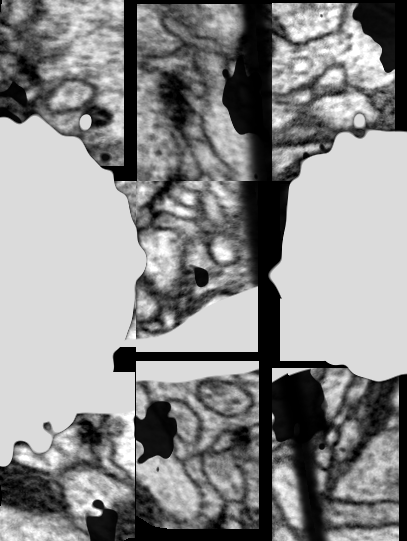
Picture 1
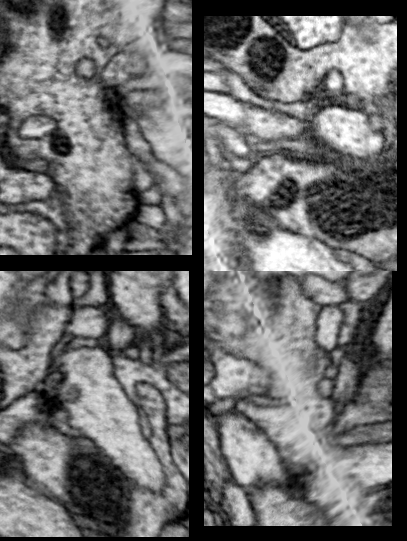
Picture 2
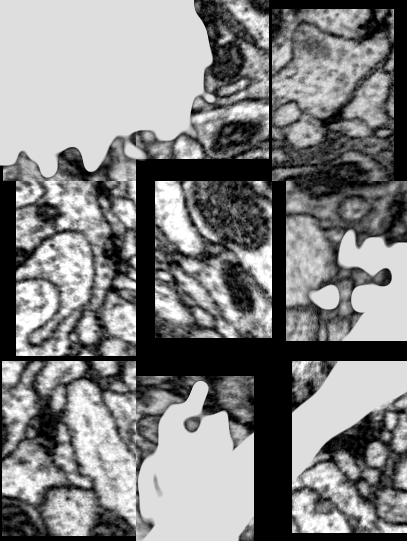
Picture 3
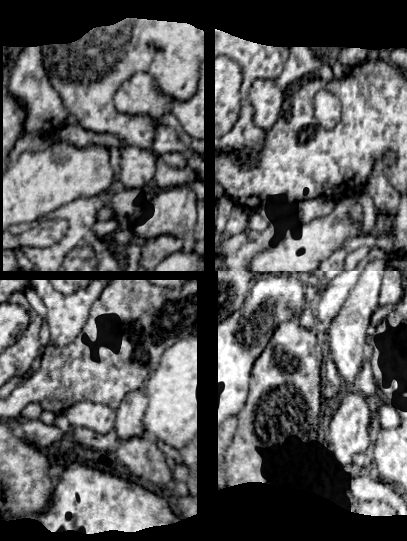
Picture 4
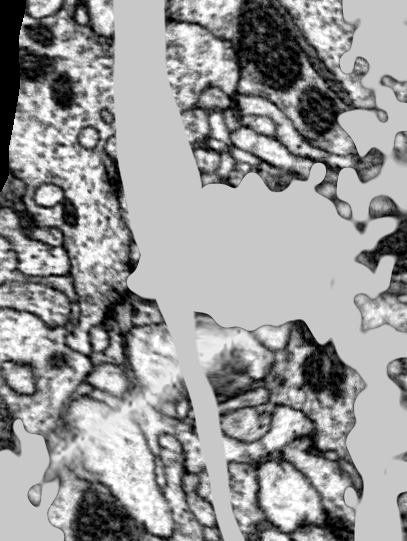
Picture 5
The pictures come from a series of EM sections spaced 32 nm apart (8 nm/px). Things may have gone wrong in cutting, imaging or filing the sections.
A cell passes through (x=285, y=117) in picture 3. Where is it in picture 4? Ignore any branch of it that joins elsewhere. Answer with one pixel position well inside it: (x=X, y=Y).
(x=389, y=419)

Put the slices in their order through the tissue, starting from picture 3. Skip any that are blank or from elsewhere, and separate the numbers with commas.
3, 1, 4, 2, 5

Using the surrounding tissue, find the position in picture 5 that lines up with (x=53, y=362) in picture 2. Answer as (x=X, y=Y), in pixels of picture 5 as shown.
(x=67, y=412)

